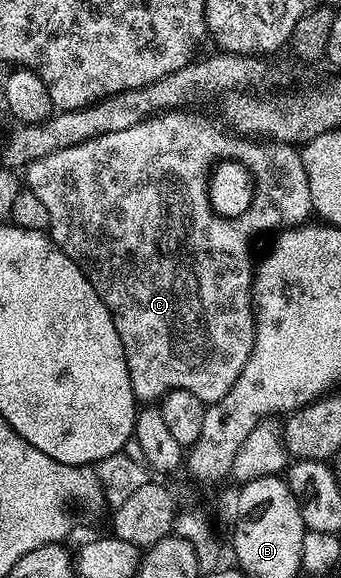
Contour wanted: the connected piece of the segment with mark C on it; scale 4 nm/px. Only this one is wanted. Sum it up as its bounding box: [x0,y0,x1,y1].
[26,111,314,403]

